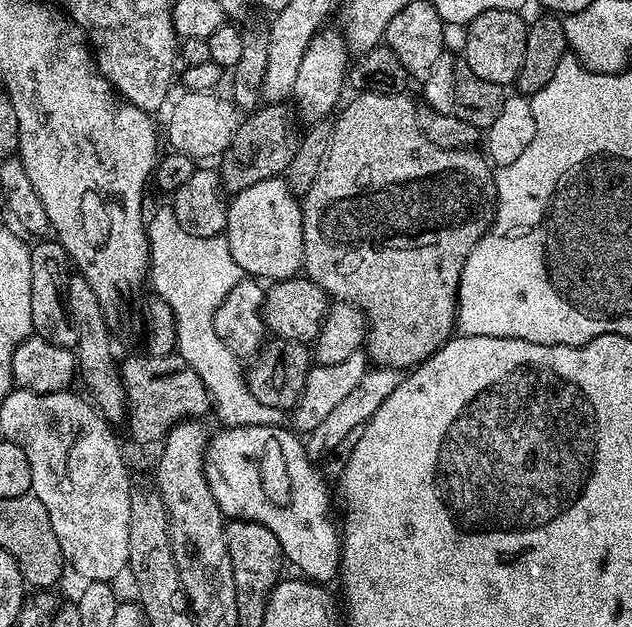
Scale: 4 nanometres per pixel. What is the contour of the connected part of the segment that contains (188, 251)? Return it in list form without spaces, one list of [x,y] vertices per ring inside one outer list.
[[[168,205],[147,216],[146,230],[150,287],[152,283],[156,290],[153,291],[155,298],[164,301],[172,310],[178,354],[205,383],[214,415],[221,419],[224,427],[281,426],[286,419],[285,412],[277,407],[262,405],[262,401],[248,391],[241,360],[230,353],[230,349],[218,341],[218,333],[214,333],[214,313],[218,305],[222,305],[226,293],[230,293],[230,289],[234,289],[242,278],[240,266],[230,253],[227,238],[224,235],[194,237],[194,233],[186,233]]]

